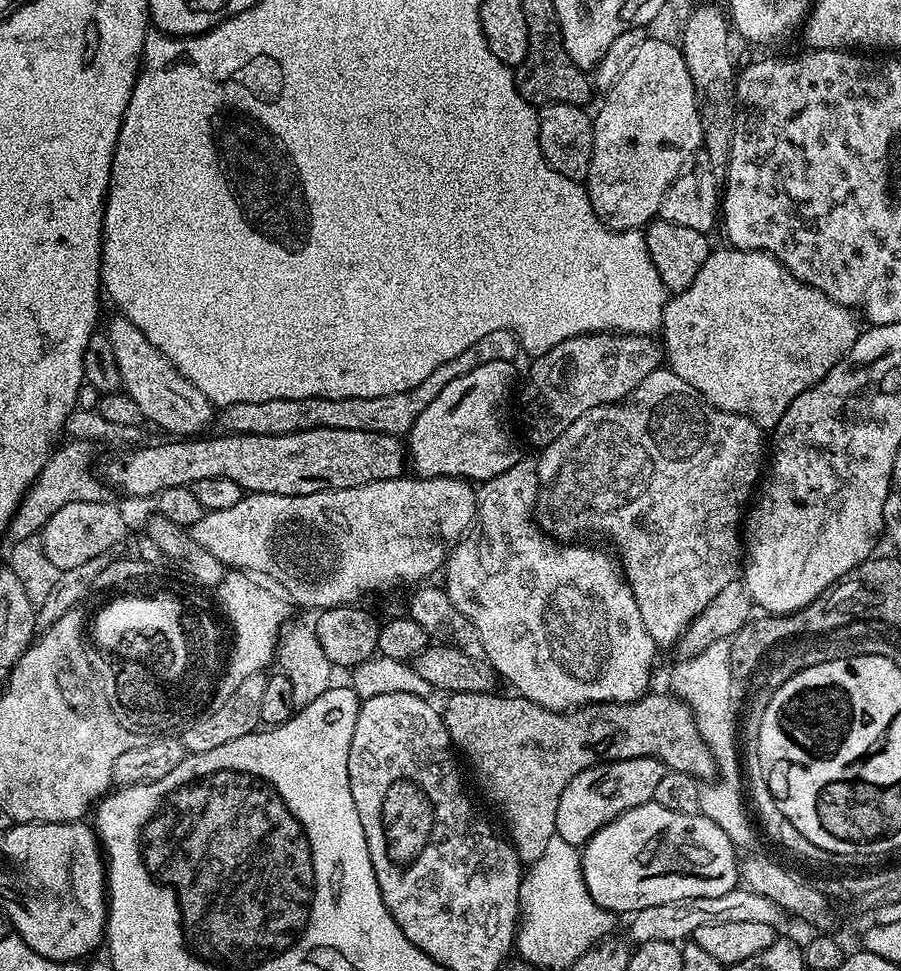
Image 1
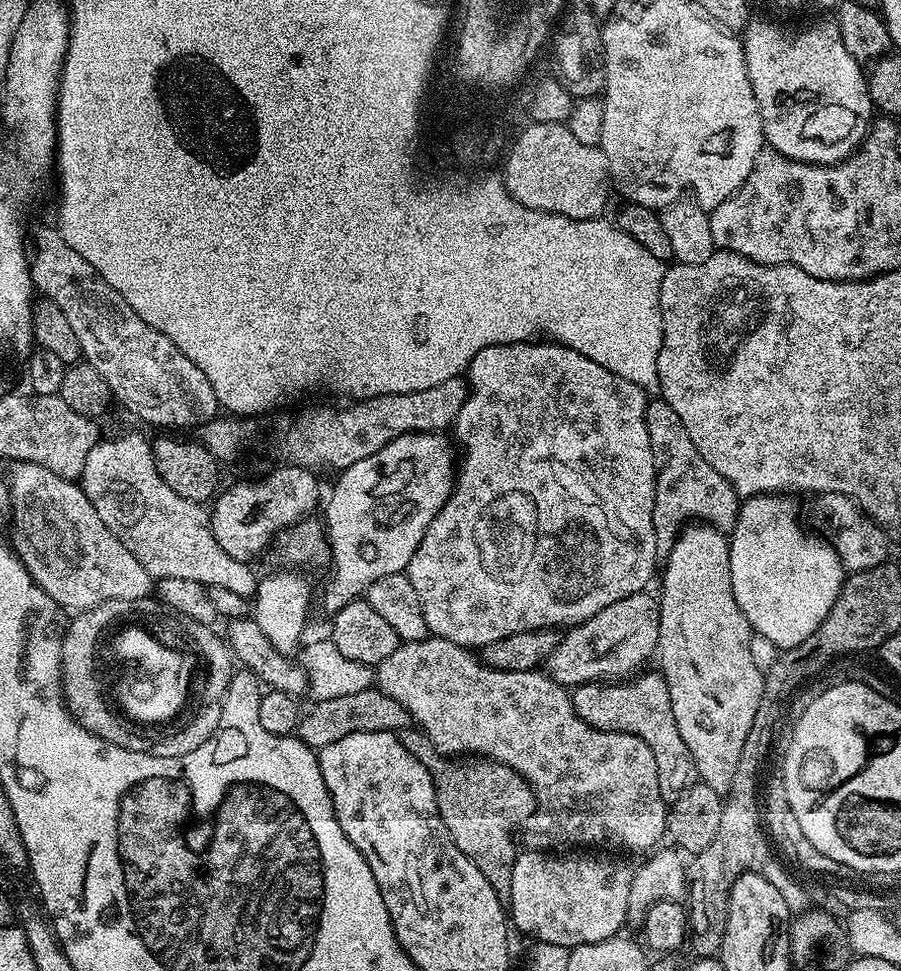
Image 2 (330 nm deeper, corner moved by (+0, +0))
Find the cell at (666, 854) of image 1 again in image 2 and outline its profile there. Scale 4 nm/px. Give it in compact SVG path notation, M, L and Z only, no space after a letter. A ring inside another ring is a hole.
M524 850L514 862L514 874L510 880L510 924L520 932L529 932L533 941L553 944L569 950L583 944L597 944L608 940L621 931L626 924L628 906L629 873L616 868L604 854L556 854L547 856L544 850Z

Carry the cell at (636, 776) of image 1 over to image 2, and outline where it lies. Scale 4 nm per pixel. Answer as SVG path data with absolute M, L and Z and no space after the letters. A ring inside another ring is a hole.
M641 671L623 682L593 682L577 684L571 689L572 705L580 718L590 726L607 732L625 732L642 738L658 762L658 790L666 802L677 800L692 784L697 783L696 763L678 734L678 722L674 722L674 710L670 702L670 690L659 671Z

